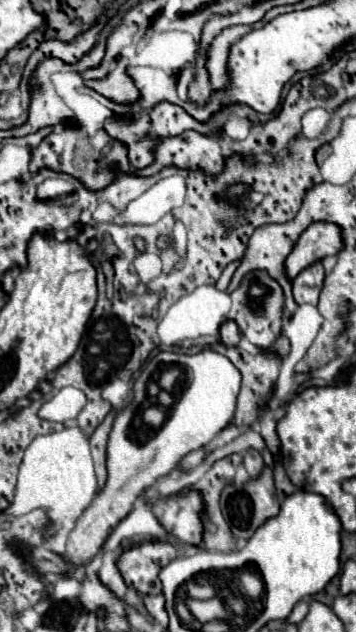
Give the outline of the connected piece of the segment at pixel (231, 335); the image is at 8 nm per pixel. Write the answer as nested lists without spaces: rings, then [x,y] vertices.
[[[226,321],[226,323],[222,323],[220,339],[222,339],[222,343],[228,345],[228,347],[238,345],[238,343],[240,343],[240,331],[238,331],[238,325],[236,325],[234,321]]]

